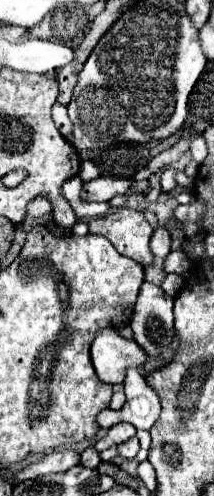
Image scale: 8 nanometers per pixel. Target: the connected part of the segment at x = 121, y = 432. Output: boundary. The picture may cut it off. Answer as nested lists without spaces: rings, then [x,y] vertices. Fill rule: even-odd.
[[[121,422],[121,424],[115,424],[113,428],[109,428],[107,436],[101,438],[101,440],[97,440],[93,446],[95,446],[97,450],[105,450],[105,448],[111,448],[111,446],[115,446],[115,444],[121,444],[121,442],[133,438],[135,432],[137,432],[137,430],[135,430],[133,424]]]

